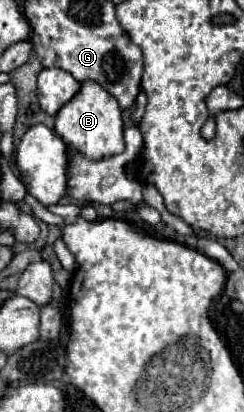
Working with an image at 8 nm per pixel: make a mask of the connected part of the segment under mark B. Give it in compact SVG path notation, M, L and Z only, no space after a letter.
M85 82L79 96L65 104L55 116L55 132L89 160L103 160L125 150L123 118L117 100L95 82Z

